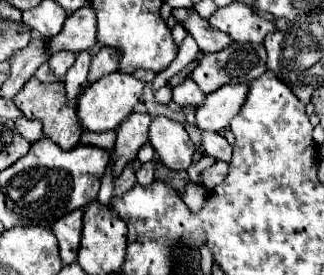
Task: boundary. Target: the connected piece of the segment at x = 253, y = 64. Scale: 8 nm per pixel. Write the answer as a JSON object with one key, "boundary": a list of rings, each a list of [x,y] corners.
{"boundary":[[[232,43],[222,51],[204,53],[190,79],[208,95],[228,83],[250,83],[266,71],[266,49],[254,43]]]}

